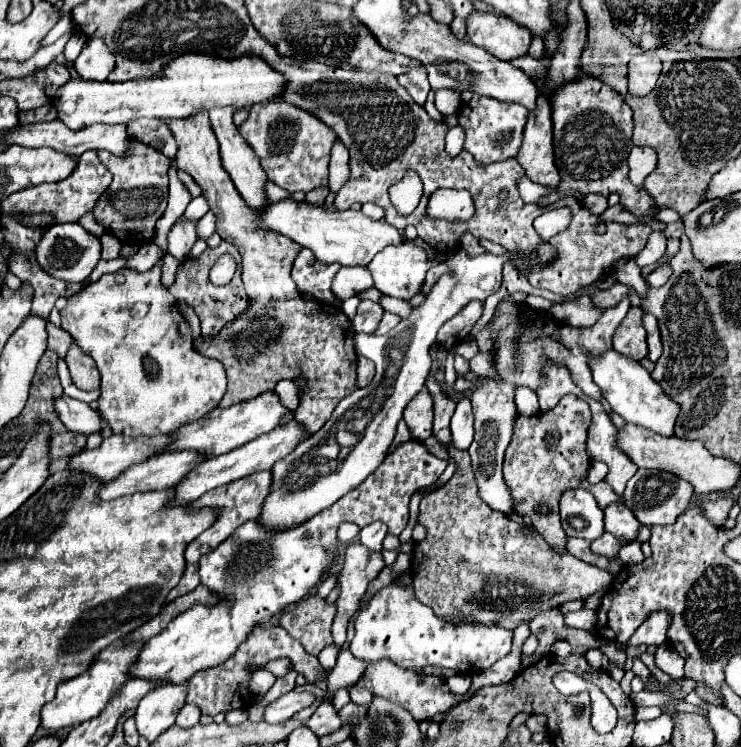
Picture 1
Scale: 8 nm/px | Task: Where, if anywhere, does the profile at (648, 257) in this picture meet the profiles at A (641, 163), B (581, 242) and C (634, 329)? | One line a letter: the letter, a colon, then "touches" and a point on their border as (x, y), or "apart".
A: apart
B: touches (645, 244)
C: apart

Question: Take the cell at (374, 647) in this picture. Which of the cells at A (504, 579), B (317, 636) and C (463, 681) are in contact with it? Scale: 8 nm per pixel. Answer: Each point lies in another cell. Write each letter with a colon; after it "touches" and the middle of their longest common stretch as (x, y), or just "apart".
A: touches (452, 621)
B: apart
C: touches (463, 673)

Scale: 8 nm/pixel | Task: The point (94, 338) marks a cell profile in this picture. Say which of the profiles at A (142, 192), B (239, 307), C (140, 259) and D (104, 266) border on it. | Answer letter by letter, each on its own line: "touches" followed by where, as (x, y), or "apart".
A: touches (166, 203)
B: touches (172, 295)
C: touches (154, 263)
D: touches (106, 273)

